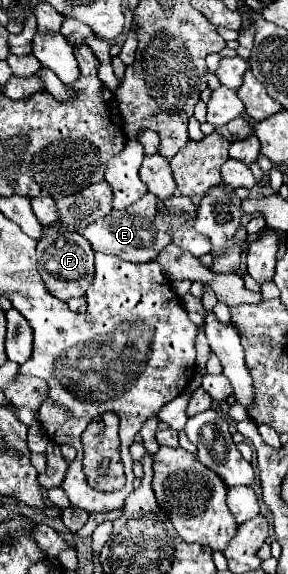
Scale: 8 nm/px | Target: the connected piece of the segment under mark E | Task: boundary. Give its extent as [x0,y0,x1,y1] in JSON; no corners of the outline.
[77,194,171,262]

